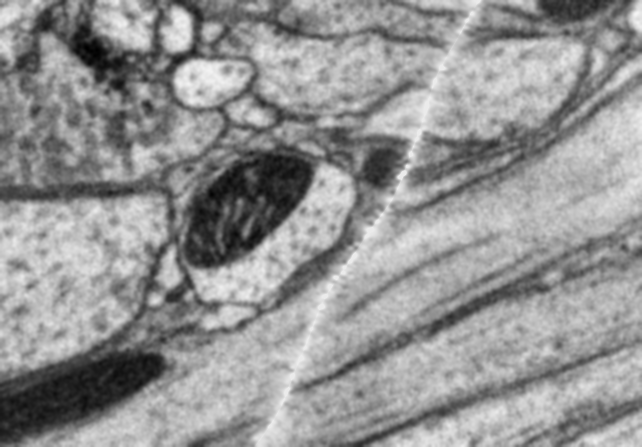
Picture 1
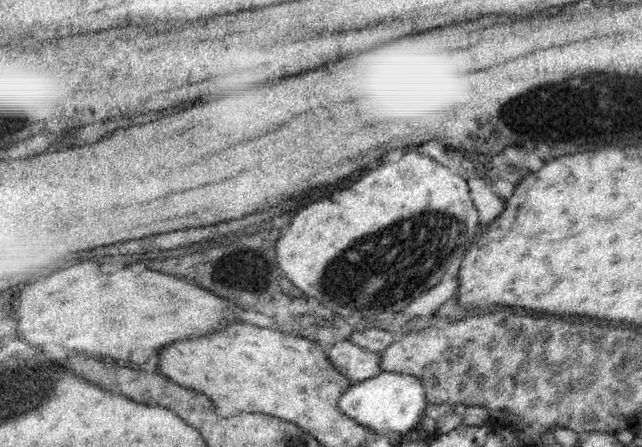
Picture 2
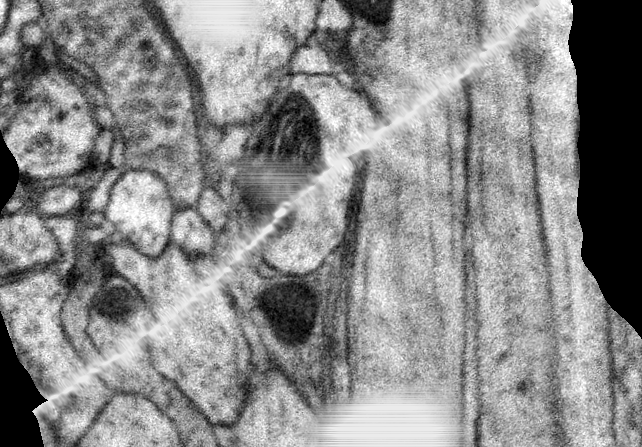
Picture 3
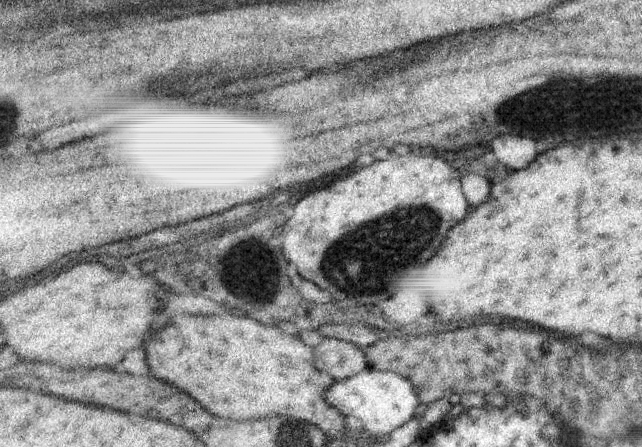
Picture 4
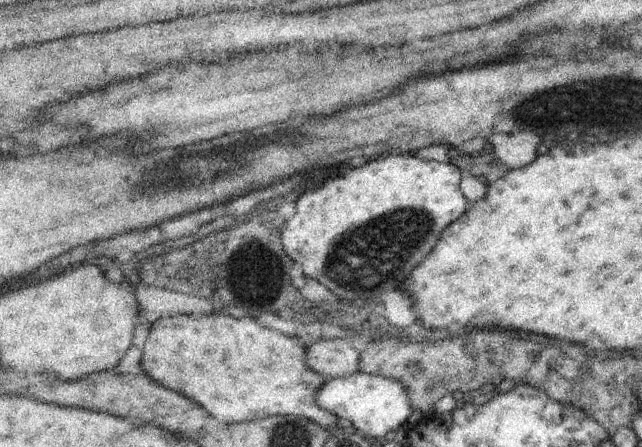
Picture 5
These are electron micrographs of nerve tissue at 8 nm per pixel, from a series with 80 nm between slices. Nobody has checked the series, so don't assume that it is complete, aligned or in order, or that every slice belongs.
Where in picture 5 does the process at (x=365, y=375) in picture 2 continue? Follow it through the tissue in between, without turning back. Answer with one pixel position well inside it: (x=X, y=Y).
(x=335, y=358)

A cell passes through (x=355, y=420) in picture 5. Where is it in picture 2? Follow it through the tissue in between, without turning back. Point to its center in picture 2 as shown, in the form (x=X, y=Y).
(x=390, y=401)

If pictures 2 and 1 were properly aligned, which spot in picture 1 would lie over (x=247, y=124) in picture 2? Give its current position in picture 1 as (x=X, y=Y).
(x=405, y=303)

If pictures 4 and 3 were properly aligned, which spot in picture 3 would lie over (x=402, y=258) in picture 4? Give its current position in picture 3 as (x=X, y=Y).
(x=274, y=149)

